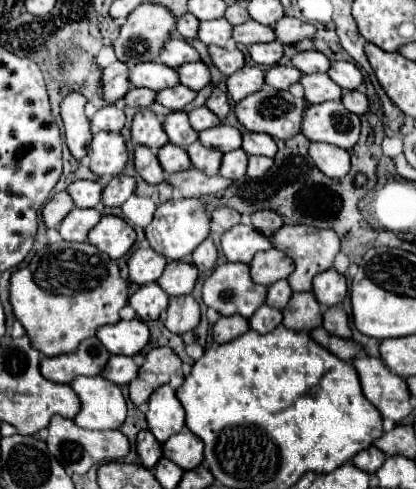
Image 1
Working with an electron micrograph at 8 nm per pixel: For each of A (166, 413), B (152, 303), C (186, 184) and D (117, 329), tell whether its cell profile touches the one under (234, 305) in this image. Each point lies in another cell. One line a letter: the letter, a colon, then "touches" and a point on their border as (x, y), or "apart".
A: apart
B: apart
C: apart
D: apart

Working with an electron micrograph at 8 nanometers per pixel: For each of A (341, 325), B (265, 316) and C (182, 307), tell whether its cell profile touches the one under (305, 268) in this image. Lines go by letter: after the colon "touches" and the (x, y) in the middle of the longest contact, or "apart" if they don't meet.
A: apart
B: apart
C: apart

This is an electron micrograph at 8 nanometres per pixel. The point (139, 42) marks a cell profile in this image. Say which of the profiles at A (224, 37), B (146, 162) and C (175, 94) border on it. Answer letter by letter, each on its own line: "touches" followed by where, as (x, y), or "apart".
A: apart
B: apart
C: apart

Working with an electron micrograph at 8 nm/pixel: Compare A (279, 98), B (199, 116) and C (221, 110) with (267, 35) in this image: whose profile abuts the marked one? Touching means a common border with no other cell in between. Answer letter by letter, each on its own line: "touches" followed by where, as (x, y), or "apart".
A: apart
B: apart
C: apart

